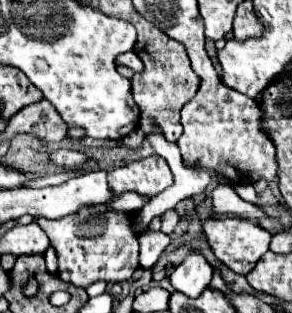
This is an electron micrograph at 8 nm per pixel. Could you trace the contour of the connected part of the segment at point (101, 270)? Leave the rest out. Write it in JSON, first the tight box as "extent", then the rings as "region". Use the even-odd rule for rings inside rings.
{"extent":[36,211,139,289],"region":[[[82,211],[82,215],[70,215],[58,221],[38,219],[36,223],[56,249],[60,279],[86,289],[96,281],[128,281],[138,269],[139,242],[130,229],[130,221],[132,215],[118,215],[114,211]]]}

